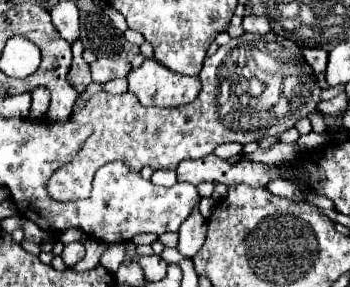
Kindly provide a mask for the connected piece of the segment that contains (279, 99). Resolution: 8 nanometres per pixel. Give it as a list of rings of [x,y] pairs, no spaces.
[[[244,33],[236,39],[230,39],[230,43],[218,47],[218,51],[212,57],[206,57],[202,73],[198,75],[202,81],[202,89],[198,97],[188,107],[176,107],[176,109],[158,109],[158,107],[144,107],[138,103],[136,95],[132,93],[108,93],[98,91],[94,93],[80,109],[72,113],[72,121],[80,125],[92,125],[92,135],[84,141],[82,149],[74,157],[72,163],[66,167],[60,167],[48,181],[48,195],[56,201],[78,201],[86,195],[90,195],[92,177],[98,167],[102,167],[108,161],[122,161],[132,171],[140,171],[142,167],[158,169],[176,169],[180,161],[184,159],[200,159],[210,153],[222,143],[252,143],[260,141],[266,135],[282,135],[284,131],[292,129],[300,119],[308,117],[310,113],[318,111],[318,103],[322,101],[322,87],[318,85],[318,79],[310,65],[306,65],[302,57],[302,49],[282,39],[276,33],[268,35],[256,35],[256,33]]]

